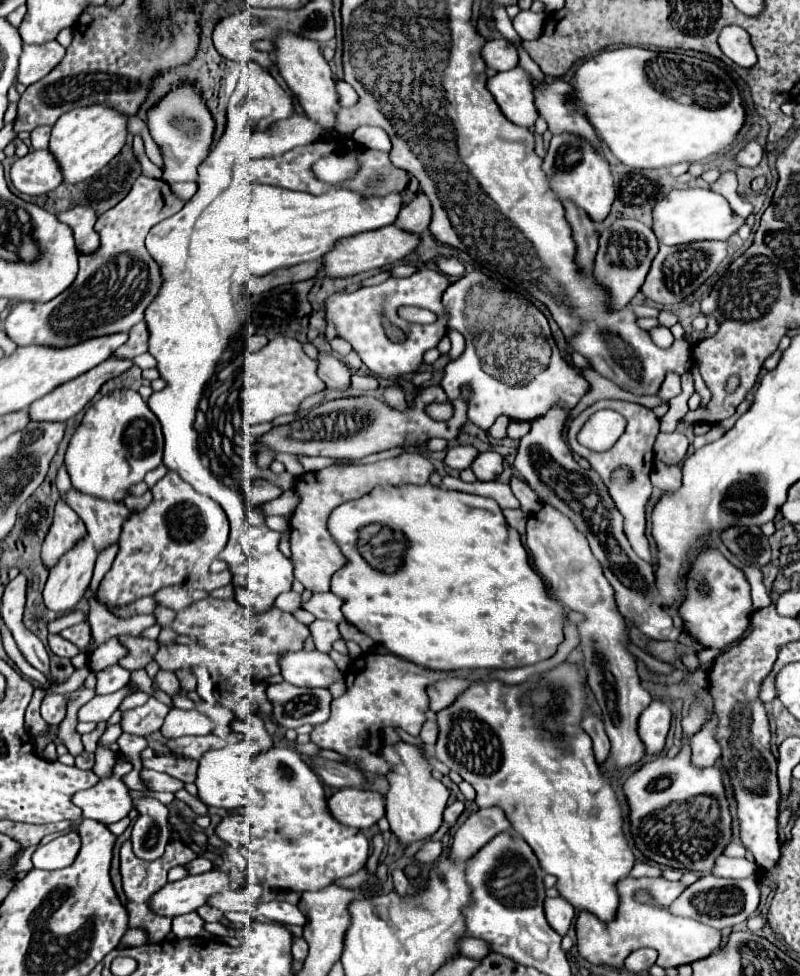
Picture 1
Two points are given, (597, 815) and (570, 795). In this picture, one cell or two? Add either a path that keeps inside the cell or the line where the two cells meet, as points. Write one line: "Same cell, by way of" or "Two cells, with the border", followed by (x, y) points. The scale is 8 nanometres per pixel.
Same cell, by way of (583, 801)

